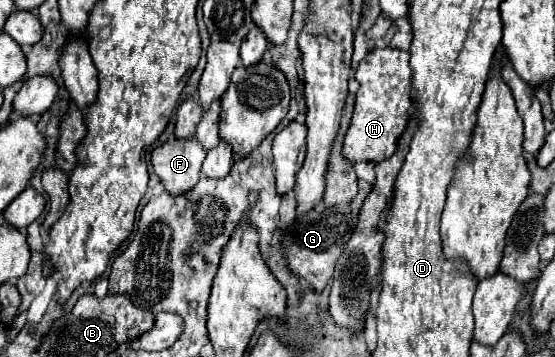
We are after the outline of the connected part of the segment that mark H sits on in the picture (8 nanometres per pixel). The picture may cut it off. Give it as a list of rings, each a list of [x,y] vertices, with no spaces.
[[[384,47],[374,49],[368,53],[368,57],[358,65],[356,69],[356,81],[360,83],[360,89],[356,93],[354,113],[350,127],[344,135],[344,159],[350,163],[370,161],[380,163],[388,159],[398,145],[398,139],[402,131],[406,129],[408,115],[412,109],[412,97],[410,97],[410,53]]]

